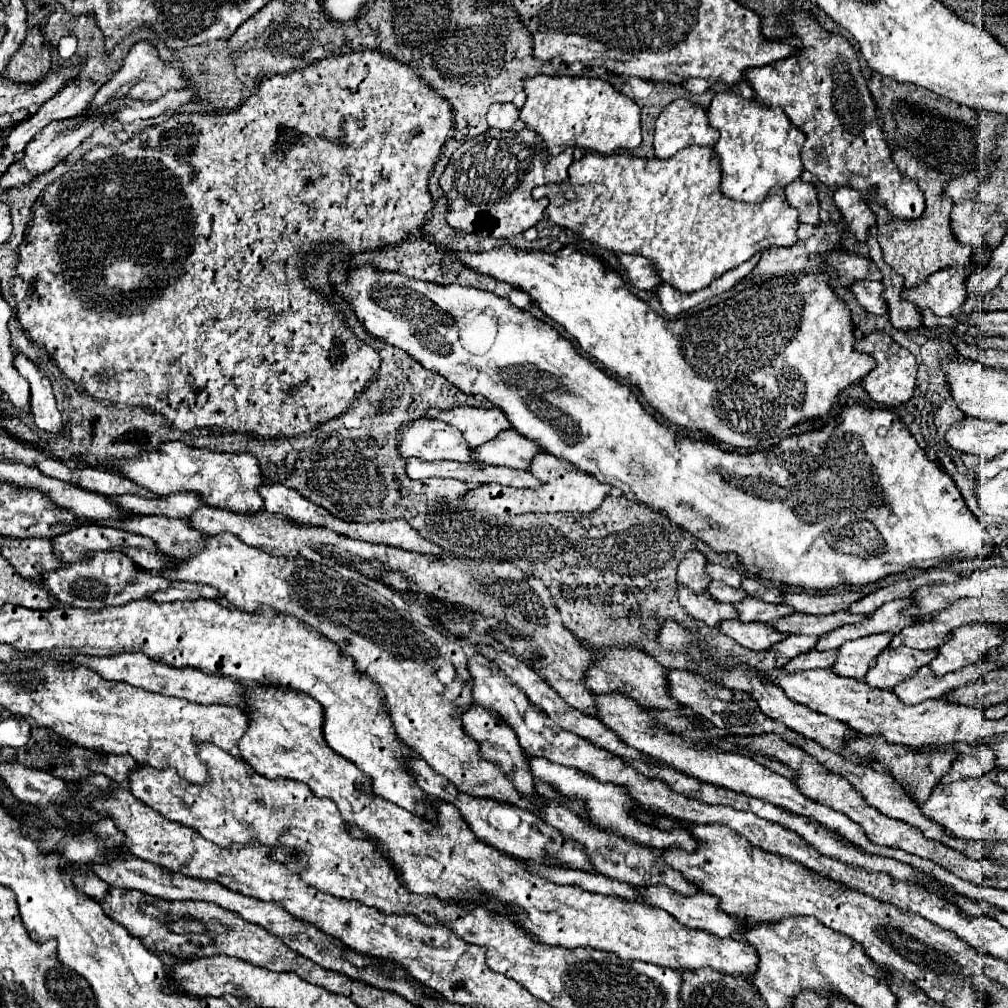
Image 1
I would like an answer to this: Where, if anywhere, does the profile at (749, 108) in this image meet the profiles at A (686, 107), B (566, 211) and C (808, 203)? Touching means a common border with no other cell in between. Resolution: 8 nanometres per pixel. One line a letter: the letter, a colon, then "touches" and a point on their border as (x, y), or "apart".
A: touches (713, 128)
B: touches (732, 198)
C: touches (792, 182)

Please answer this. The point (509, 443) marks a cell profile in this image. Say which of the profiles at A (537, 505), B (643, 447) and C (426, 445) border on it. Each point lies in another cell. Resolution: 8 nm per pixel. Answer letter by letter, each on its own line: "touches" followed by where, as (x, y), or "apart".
A: touches (532, 458)
B: touches (526, 437)
C: touches (470, 455)

